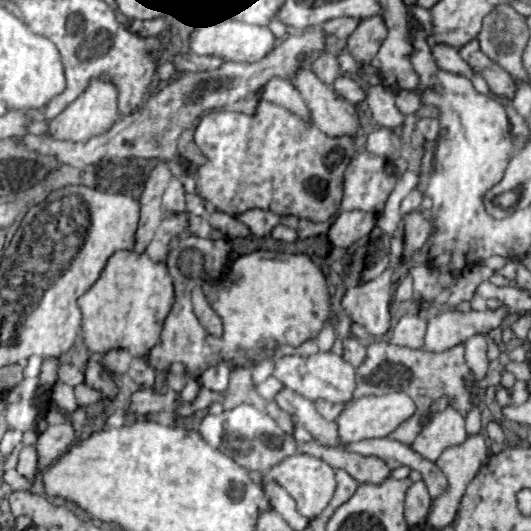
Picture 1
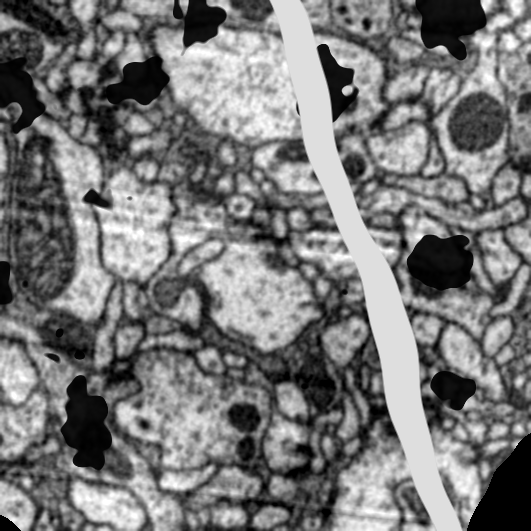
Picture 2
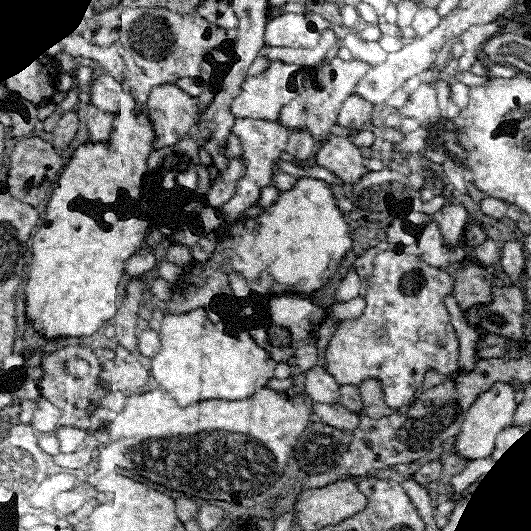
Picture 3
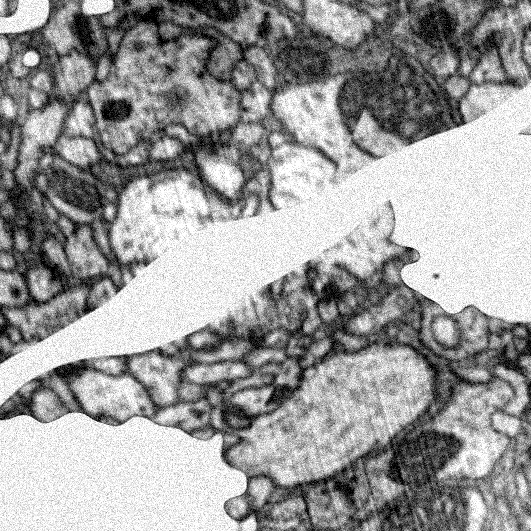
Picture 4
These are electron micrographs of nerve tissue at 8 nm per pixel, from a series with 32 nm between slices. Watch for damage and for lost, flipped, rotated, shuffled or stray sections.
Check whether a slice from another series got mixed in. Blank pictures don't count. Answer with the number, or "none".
none

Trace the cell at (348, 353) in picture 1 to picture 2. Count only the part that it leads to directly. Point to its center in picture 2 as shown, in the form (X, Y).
(354, 291)

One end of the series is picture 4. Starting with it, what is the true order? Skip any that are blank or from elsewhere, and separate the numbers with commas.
4, 3, 2, 1

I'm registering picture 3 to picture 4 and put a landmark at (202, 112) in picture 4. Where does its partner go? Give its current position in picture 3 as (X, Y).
(350, 341)

